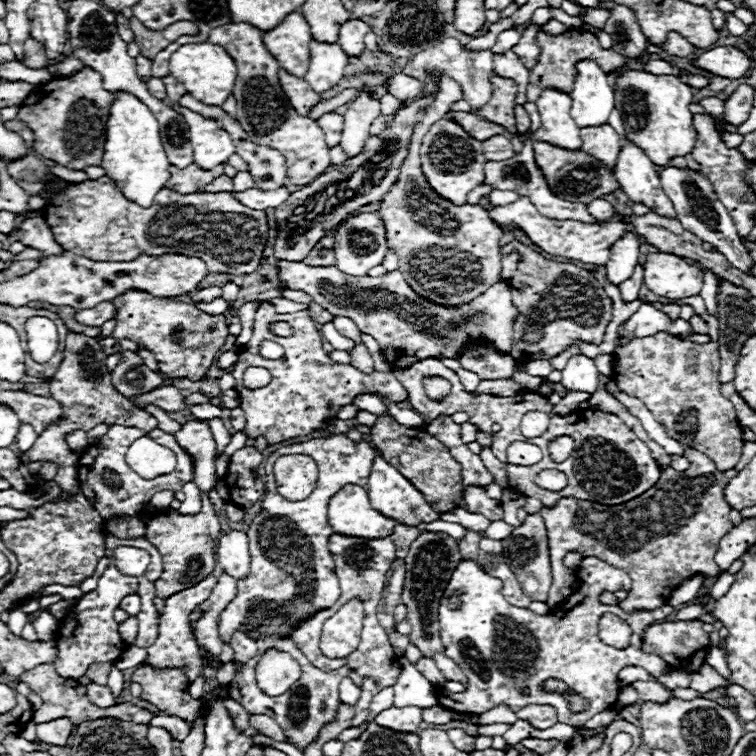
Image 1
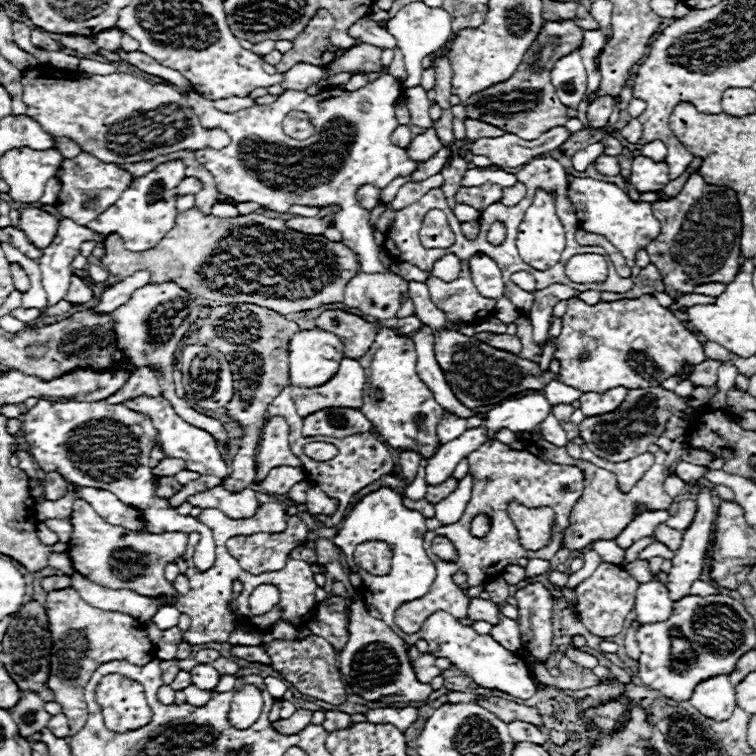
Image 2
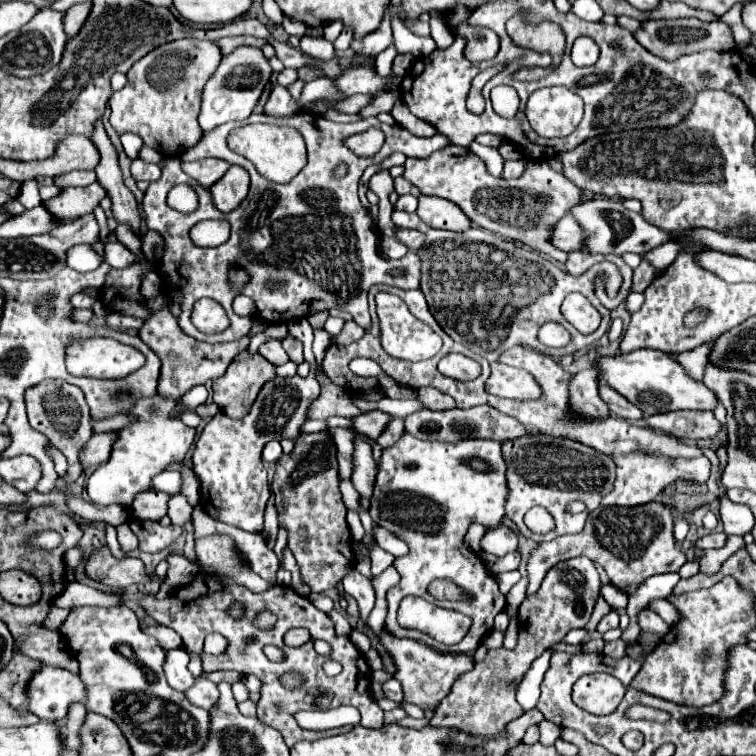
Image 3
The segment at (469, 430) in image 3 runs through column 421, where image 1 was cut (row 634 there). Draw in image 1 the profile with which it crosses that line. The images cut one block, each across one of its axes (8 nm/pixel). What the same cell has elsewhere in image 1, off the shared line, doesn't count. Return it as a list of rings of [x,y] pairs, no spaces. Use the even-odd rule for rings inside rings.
[[[428,532],[420,534],[412,544],[406,562],[406,580],[402,590],[402,604],[406,606],[406,620],[412,624],[410,640],[420,648],[424,656],[434,656],[436,652],[444,652],[438,632],[438,604],[444,594],[444,588],[452,576],[452,570],[462,560],[458,544],[454,538],[448,538],[444,532]]]

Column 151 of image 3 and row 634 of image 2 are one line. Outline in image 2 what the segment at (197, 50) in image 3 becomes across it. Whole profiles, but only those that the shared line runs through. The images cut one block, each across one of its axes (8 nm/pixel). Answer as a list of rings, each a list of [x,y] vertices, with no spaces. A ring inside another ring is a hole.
[[[74,588],[48,592],[46,612],[50,622],[50,632],[54,638],[52,666],[50,666],[52,678],[48,684],[56,694],[56,702],[62,704],[62,712],[68,716],[70,734],[76,734],[82,730],[88,718],[82,694],[92,672],[108,660],[128,660],[132,664],[144,666],[156,658],[156,646],[152,646],[144,630],[144,624],[140,624],[136,618],[122,612],[92,608],[80,598],[78,590]]]

